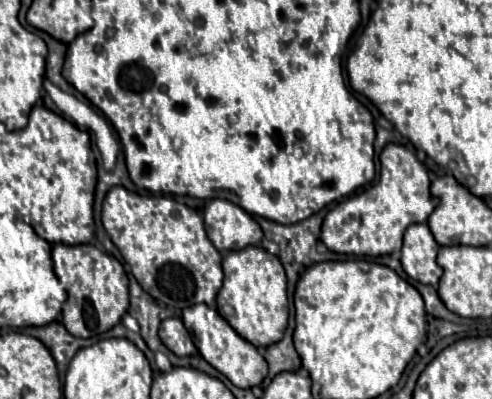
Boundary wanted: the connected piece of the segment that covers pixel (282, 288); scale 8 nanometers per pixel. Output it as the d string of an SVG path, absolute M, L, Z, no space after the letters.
M248 246L232 250L222 260L224 284L218 292L220 316L256 348L278 342L288 322L288 296L286 274L278 256L266 252L262 246Z

